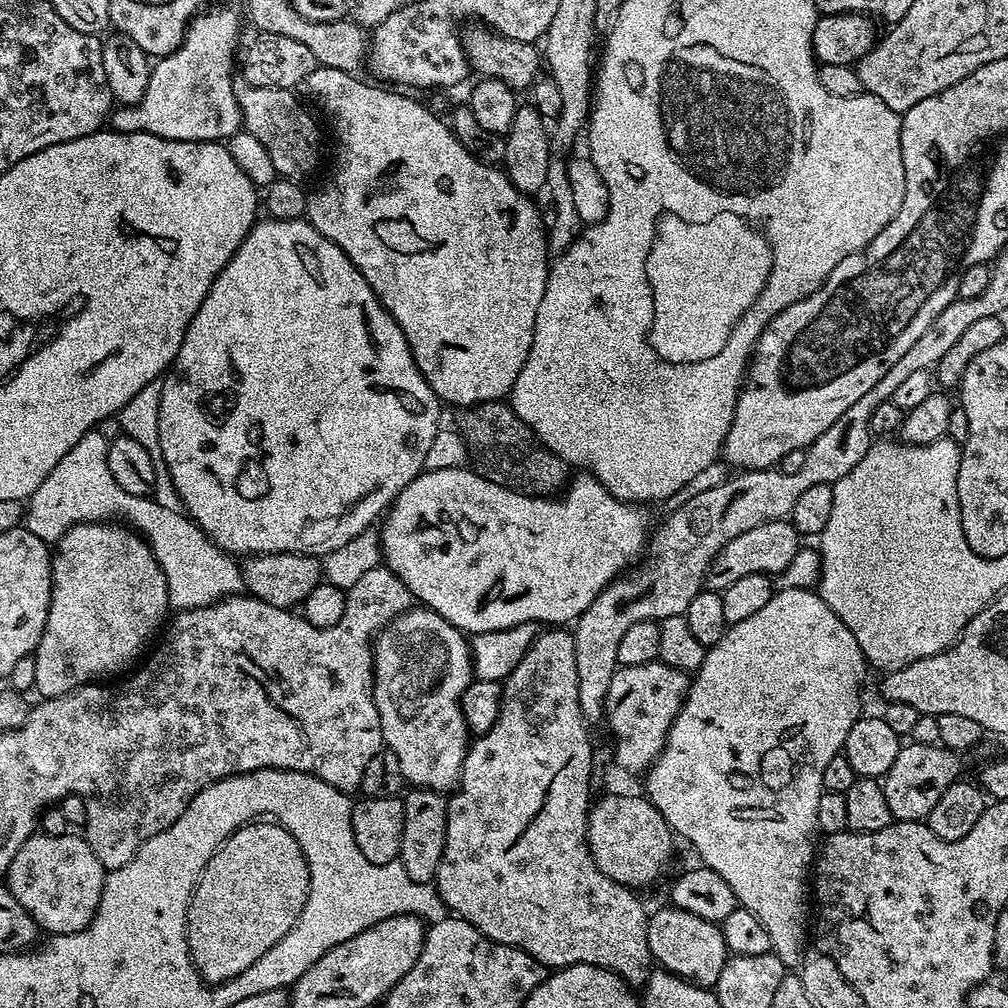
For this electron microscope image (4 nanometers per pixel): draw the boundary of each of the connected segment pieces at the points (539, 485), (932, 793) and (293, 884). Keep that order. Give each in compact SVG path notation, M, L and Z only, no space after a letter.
M491 400L485 404L465 408L459 415L458 431L464 437L464 444L468 448L468 460L471 467L487 480L498 486L506 486L515 492L527 492L529 496L551 497L565 487L570 476L569 465L540 443L539 438L520 421L518 414L514 414L511 403Z
M905 743L901 747L898 758L894 758L894 766L882 777L886 806L890 806L893 821L923 821L934 810L934 805L946 790L957 783L960 772L960 760L955 751L940 744L922 746L921 744Z
M253 821L239 828L221 844L214 857L202 870L200 880L192 892L192 901L188 904L187 931L192 932L248 932L252 939L252 948L248 944L236 944L233 948L227 948L216 940L204 940L201 944L193 943L190 951L192 963L200 974L200 979L209 985L224 984L227 980L233 980L242 970L246 970L270 950L284 937L291 928L296 925L302 910L306 906L306 894L312 885L312 875L308 869L305 855L297 840L289 831L275 821Z

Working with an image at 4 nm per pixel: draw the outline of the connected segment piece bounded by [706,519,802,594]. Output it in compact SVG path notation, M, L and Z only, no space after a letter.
M787 519L762 522L762 526L754 526L754 530L746 530L746 534L738 534L738 538L726 542L726 546L722 546L722 550L718 550L718 554L710 562L706 577L707 591L723 594L730 586L734 586L734 582L738 582L738 578L746 578L746 574L779 577L779 572L786 571L795 562L796 555L800 552L800 543L802 543L800 533Z

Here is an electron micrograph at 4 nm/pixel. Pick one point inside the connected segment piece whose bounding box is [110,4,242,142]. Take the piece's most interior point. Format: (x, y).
(191, 96)

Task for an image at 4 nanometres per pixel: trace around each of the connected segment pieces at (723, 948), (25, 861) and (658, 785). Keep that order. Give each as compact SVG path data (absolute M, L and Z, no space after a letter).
M671 906L660 908L649 915L646 942L650 946L653 961L663 971L673 972L700 988L715 986L718 974L722 974L722 966L730 955L719 924L706 922L706 918L698 918L698 914Z
M41 831L22 842L16 860L8 867L6 887L18 898L22 910L34 918L37 929L45 928L52 936L65 936L81 932L94 918L105 875L98 854L94 854L83 835L51 836Z
M784 588L773 591L770 602L762 606L762 610L750 614L750 618L731 625L723 638L704 654L702 666L691 677L688 696L684 699L682 710L674 720L664 748L660 756L648 770L648 792L646 799L662 814L664 821L671 826L673 833L692 843L694 851L700 855L699 863L705 868L714 870L714 874L722 874L726 878L730 890L734 890L739 907L750 910L762 926L766 926L766 934L770 934L771 953L784 963L785 969L796 970L804 963L804 935L810 932L810 904L804 901L804 891L810 888L810 869L814 864L814 853L818 848L818 798L824 793L822 774L830 758L841 755L846 734L850 734L850 726L862 715L860 709L860 687L864 684L864 668L866 661L858 646L858 638L850 634L850 630L826 606L819 591L807 592L804 588Z

